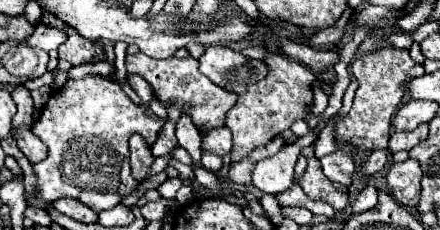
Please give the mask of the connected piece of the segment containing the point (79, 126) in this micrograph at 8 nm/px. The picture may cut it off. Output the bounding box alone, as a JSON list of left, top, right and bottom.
[26,77,164,213]

